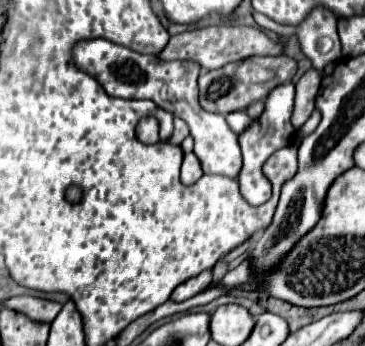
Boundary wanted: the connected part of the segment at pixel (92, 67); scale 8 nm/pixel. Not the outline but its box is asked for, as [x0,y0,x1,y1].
[73,38,241,178]

